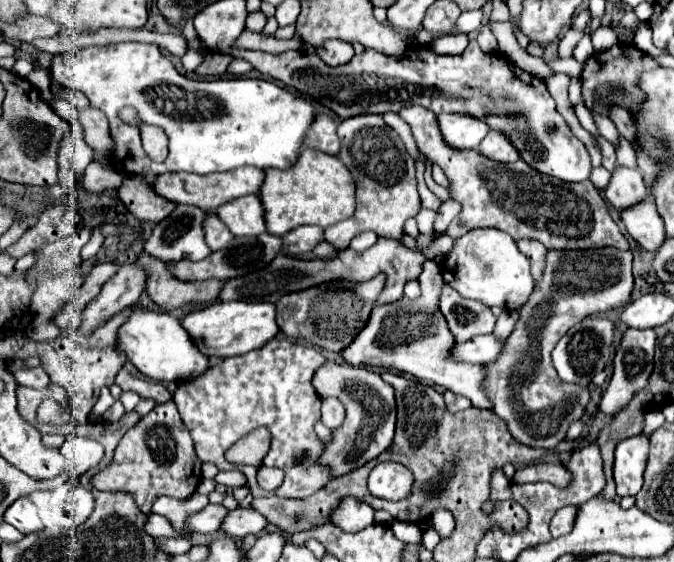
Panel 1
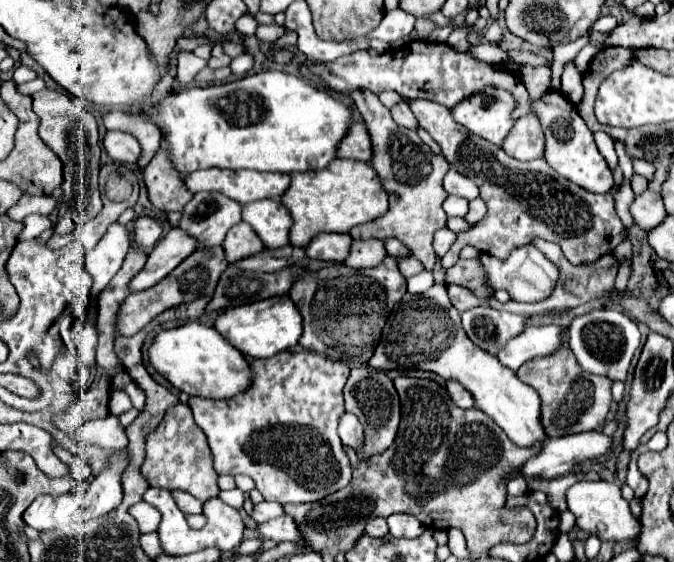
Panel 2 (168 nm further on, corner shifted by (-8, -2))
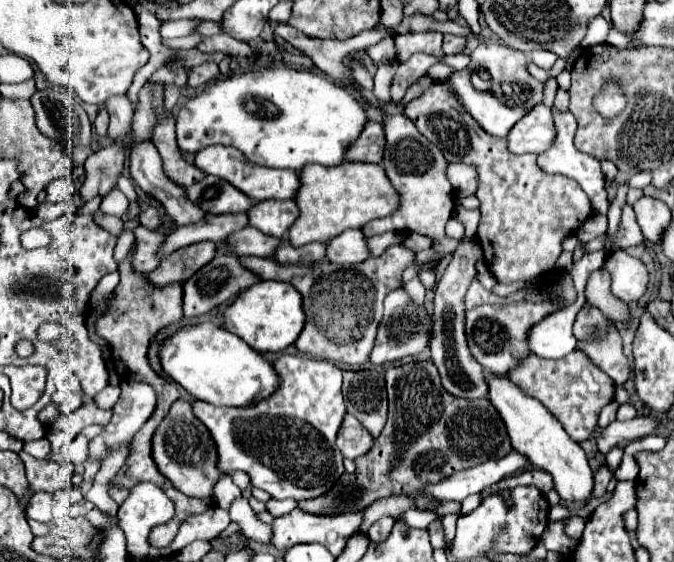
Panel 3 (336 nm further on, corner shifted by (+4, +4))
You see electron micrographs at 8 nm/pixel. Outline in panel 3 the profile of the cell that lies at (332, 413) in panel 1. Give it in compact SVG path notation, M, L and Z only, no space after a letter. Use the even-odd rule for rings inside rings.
M346 414L342 420L342 426L338 430L338 440L336 440L340 452L344 458L358 458L360 454L366 454L372 446L372 436L368 430L360 426L360 422L352 416Z

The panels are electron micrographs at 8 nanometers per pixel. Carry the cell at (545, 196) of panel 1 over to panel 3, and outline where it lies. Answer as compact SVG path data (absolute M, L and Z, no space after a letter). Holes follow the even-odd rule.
M434 82L420 98L406 104L406 116L416 124L448 162L462 162L476 168L480 200L480 226L476 240L484 250L484 260L498 282L516 282L550 268L562 252L564 238L576 234L592 216L592 202L570 178L544 174L536 164L536 154L516 156L506 150L506 138L484 134L458 108L444 82Z

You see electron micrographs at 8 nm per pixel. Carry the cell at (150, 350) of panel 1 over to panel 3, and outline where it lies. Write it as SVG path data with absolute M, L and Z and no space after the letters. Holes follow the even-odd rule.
M214 322L188 324L162 340L158 350L162 370L188 390L196 400L210 402L214 406L248 406L268 398L272 388L276 390L276 372L270 362L236 334L230 334Z

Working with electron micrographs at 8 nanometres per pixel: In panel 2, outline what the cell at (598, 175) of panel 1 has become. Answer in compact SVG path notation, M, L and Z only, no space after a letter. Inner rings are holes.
M628 180L622 182L622 186L620 186L620 190L614 194L614 198L616 198L616 212L618 212L620 220L622 220L622 224L630 230L630 228L634 226L634 218L632 218L632 214L630 214L630 204L632 204L632 200L634 200L634 192L632 192Z

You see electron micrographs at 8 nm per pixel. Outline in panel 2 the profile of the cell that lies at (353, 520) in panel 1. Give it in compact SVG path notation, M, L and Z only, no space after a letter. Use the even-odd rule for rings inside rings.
M374 518L368 522L366 526L366 534L374 536L374 538L384 538L388 534L388 524L384 518Z

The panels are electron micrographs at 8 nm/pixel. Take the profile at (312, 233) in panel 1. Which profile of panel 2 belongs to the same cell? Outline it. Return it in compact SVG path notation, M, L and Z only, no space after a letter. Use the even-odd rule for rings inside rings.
M322 234L308 244L306 254L308 258L316 258L316 260L344 262L348 258L350 246L352 246L350 234Z

